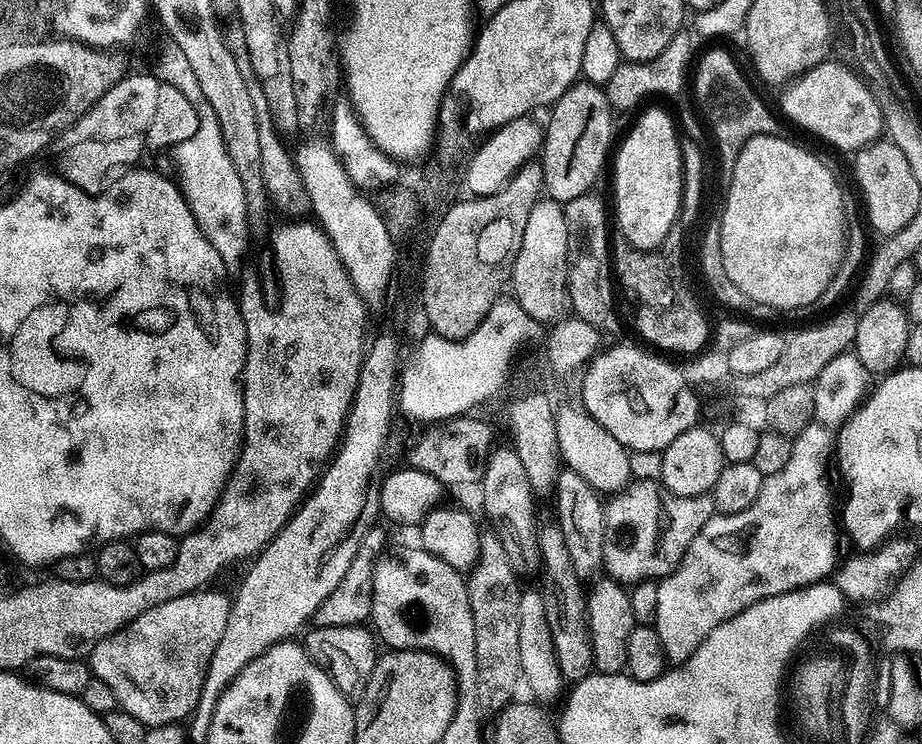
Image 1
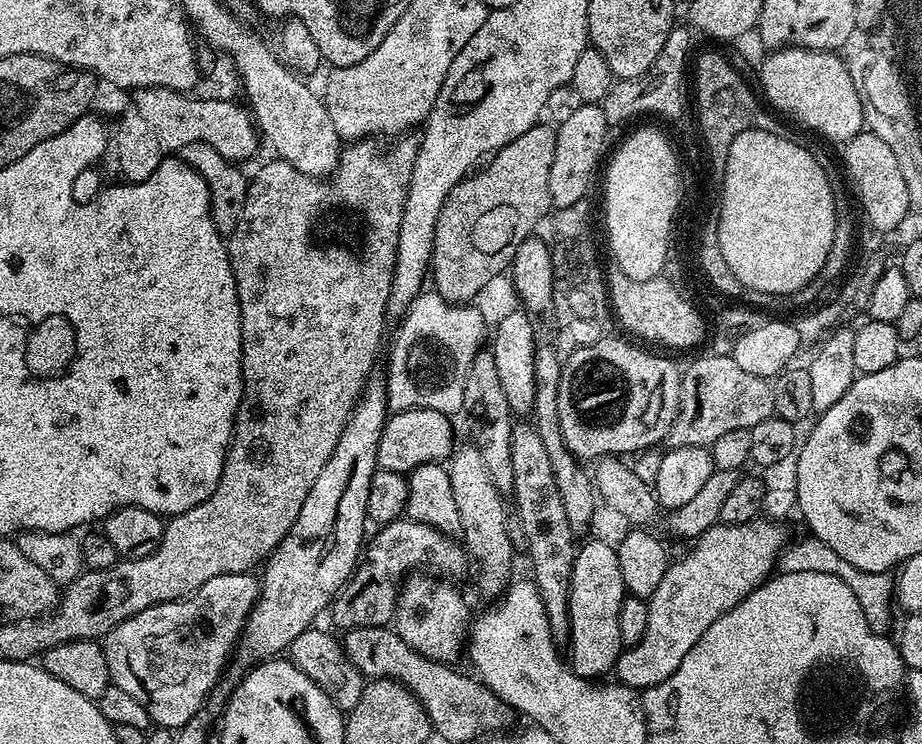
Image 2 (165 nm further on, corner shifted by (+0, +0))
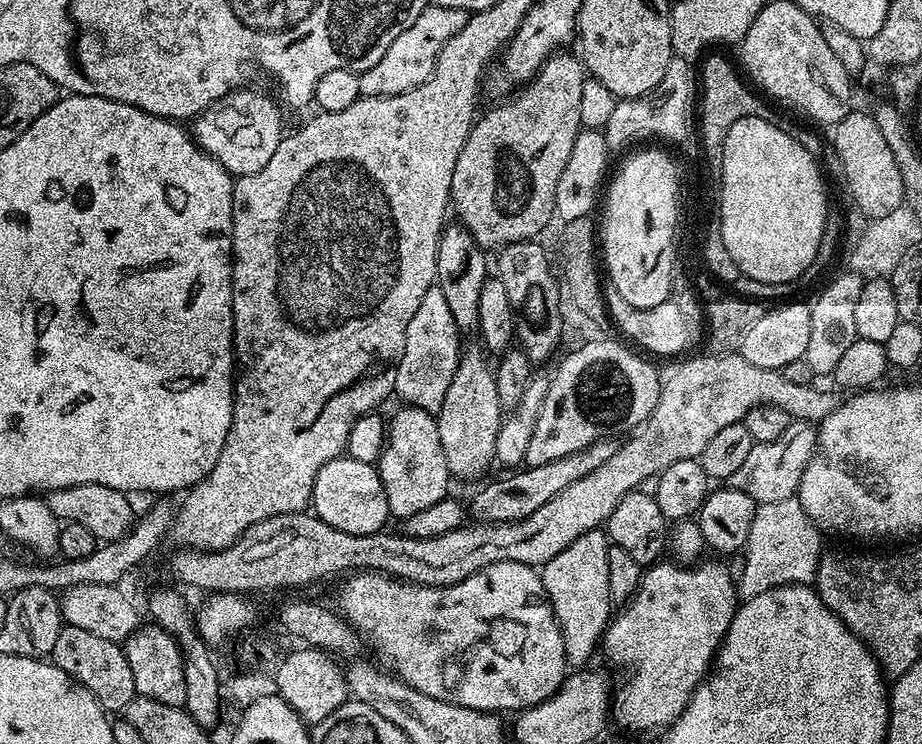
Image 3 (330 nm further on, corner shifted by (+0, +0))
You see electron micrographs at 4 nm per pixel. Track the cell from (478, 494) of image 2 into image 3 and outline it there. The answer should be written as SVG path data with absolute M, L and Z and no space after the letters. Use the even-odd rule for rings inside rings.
M477 348L461 351L454 382L450 382L450 390L446 390L446 398L442 398L440 411L435 413L438 438L442 438L442 454L446 454L449 473L464 480L472 480L488 467L493 467L502 419L493 365L488 365L489 357Z

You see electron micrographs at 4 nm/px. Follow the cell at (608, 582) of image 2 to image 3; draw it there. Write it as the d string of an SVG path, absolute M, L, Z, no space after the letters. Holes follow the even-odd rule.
M603 527L595 528L586 534L582 534L582 538L570 542L570 546L566 546L566 550L562 550L554 558L550 558L550 562L543 564L540 572L540 581L544 584L544 593L548 596L548 603L552 605L552 613L556 615L556 621L562 634L563 659L576 664L572 666L587 665L584 663L595 652L598 652L604 638L604 631L608 628L608 621L614 615L614 605L610 598L609 547L610 541L607 531Z

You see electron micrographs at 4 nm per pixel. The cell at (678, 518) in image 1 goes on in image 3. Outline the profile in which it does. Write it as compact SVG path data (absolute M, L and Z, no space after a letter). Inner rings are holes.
M793 420L786 434L782 434L782 438L774 442L753 443L750 455L742 462L742 466L738 466L734 474L730 474L730 478L726 481L727 487L750 494L750 498L754 498L757 505L795 497L800 491L802 474L816 452L817 431L815 423Z

